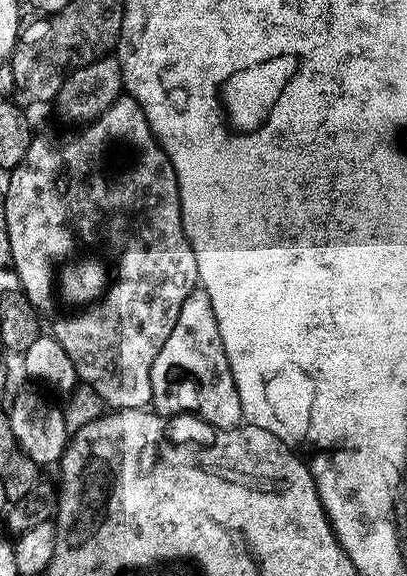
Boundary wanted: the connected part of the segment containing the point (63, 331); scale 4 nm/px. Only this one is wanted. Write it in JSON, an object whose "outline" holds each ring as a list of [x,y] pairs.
{"outline":[[[128,93],[122,94],[120,99],[115,101],[115,105],[111,105],[111,109],[107,109],[107,113],[100,115],[98,119],[94,119],[92,123],[85,127],[89,135],[117,135],[117,139],[113,139],[113,143],[117,143],[117,147],[125,147],[125,151],[133,151],[133,167],[137,167],[137,171],[149,171],[149,175],[141,175],[141,183],[145,183],[145,194],[153,195],[153,199],[149,199],[149,203],[153,203],[153,207],[148,207],[144,214],[149,219],[149,228],[146,229],[145,243],[141,241],[134,242],[131,249],[120,254],[121,264],[117,267],[117,279],[121,283],[117,283],[108,288],[102,294],[101,298],[96,300],[92,305],[86,306],[82,315],[73,315],[70,319],[61,319],[51,328],[51,334],[57,339],[59,345],[67,351],[68,357],[71,359],[74,369],[77,370],[77,378],[84,386],[95,389],[95,393],[99,393],[102,404],[108,405],[113,409],[124,409],[127,407],[148,408],[153,401],[151,393],[151,365],[155,361],[155,357],[159,357],[159,349],[163,349],[167,337],[171,337],[171,329],[175,329],[175,325],[179,321],[179,309],[183,309],[183,301],[187,301],[187,297],[199,285],[197,277],[197,262],[195,261],[195,253],[191,249],[191,245],[185,236],[185,222],[181,216],[181,194],[179,193],[179,185],[177,184],[177,174],[169,160],[169,154],[158,143],[157,138],[153,135],[153,130],[149,128],[148,121],[145,120],[145,114],[139,104],[136,103]]]}

